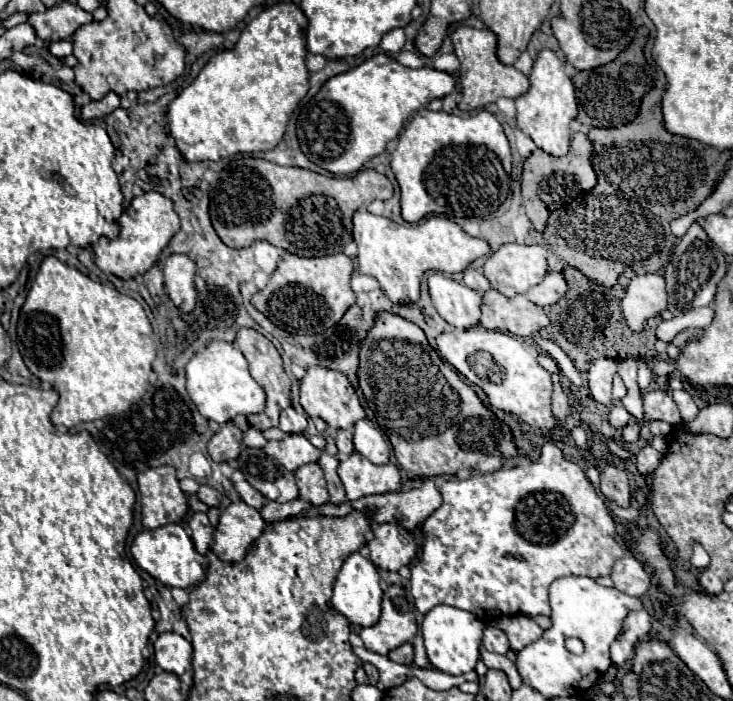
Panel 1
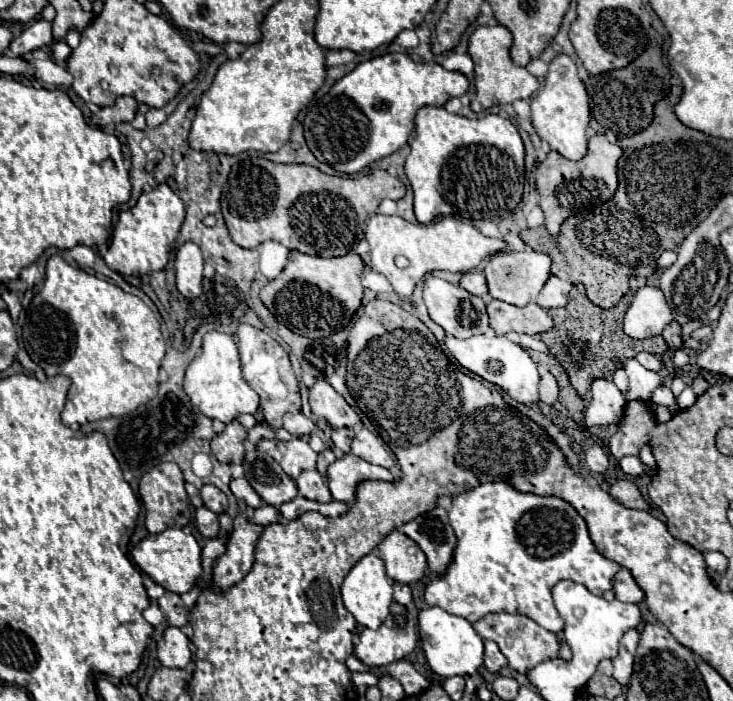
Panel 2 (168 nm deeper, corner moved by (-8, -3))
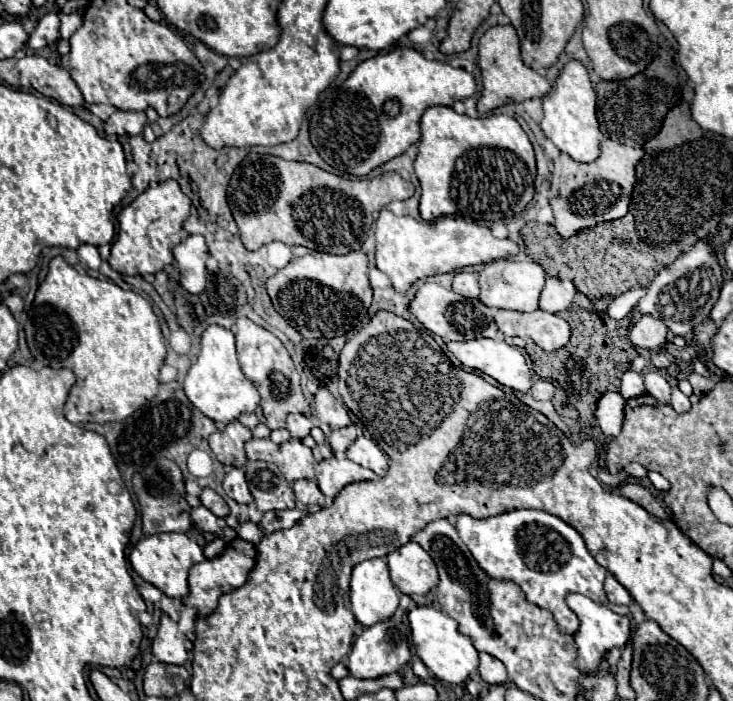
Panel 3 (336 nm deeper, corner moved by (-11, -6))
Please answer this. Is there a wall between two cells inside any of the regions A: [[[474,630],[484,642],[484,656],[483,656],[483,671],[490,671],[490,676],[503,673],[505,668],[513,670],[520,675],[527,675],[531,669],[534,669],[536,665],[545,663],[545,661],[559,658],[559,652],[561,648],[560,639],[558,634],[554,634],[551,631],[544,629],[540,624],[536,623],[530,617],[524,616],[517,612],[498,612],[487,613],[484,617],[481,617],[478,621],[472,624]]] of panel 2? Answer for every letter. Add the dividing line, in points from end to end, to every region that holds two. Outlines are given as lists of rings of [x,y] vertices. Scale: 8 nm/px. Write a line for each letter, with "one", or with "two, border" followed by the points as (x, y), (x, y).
A: two, border (485, 640), (492, 640), (497, 645), (505, 658), (507, 667)

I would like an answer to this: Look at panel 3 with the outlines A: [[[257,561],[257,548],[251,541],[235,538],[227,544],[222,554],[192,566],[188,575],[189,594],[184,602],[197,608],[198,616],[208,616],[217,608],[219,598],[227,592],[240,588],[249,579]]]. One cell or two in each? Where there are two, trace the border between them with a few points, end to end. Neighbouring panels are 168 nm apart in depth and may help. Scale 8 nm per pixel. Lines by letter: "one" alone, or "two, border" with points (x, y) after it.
A: one

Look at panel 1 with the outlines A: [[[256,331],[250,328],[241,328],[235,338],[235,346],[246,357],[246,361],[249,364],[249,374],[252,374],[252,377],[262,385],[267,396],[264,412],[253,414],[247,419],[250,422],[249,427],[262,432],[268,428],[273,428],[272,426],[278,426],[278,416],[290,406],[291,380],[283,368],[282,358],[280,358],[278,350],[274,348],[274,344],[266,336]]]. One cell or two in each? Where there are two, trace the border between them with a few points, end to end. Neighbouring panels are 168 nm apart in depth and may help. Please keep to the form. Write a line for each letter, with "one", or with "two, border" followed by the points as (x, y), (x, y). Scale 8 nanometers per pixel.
A: one

